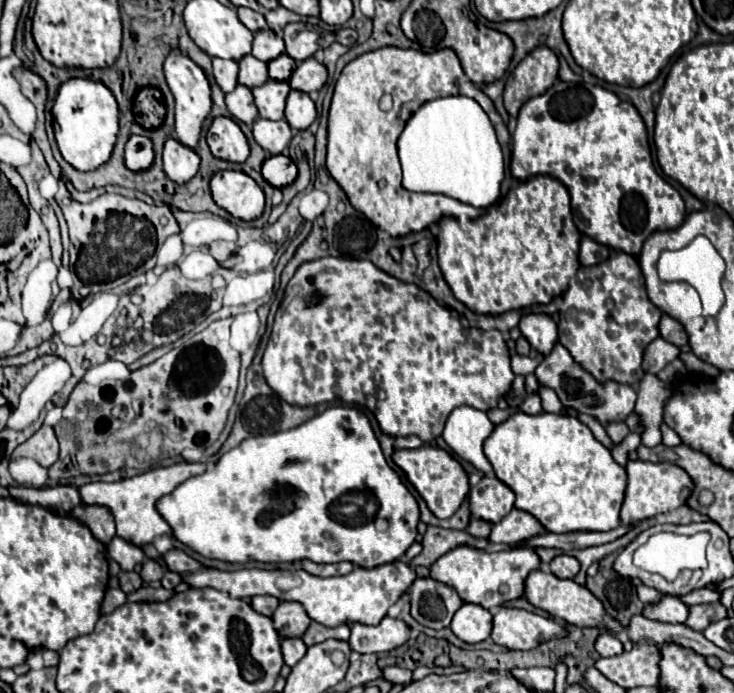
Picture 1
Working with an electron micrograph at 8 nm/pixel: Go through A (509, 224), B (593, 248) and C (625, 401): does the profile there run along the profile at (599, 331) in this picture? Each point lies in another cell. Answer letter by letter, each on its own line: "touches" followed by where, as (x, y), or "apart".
A: touches (570, 280)
B: touches (598, 263)
C: touches (588, 370)

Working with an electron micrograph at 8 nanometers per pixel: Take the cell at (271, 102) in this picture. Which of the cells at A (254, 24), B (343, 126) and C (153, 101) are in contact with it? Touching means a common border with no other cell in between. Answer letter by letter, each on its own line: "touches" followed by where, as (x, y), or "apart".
A: apart
B: apart
C: apart

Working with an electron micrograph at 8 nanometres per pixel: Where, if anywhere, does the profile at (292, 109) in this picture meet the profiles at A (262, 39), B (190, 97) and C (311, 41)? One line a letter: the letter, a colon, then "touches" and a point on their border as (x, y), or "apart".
A: apart
B: apart
C: apart

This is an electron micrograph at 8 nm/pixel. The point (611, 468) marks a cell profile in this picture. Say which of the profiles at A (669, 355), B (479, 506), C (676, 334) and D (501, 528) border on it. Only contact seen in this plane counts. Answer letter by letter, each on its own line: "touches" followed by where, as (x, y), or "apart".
A: apart
B: touches (507, 486)
C: apart
D: touches (533, 516)

